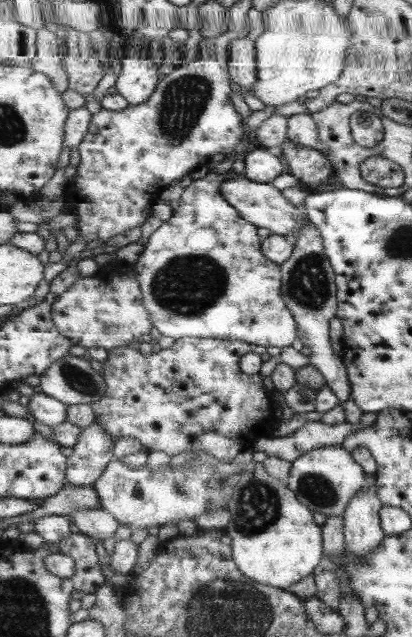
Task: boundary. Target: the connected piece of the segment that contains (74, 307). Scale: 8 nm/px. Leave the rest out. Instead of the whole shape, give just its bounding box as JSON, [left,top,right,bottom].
[52,266,154,352]

